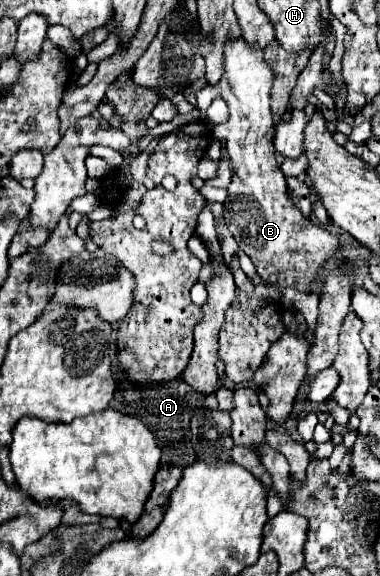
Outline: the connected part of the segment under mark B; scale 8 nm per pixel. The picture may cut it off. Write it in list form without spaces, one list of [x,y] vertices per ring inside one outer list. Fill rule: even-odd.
[[[229,34],[225,42],[225,72],[219,84],[195,92],[200,118],[212,101],[221,96],[229,106],[229,122],[215,126],[217,140],[227,142],[227,152],[233,164],[233,180],[223,203],[224,219],[229,232],[255,264],[259,276],[275,286],[293,286],[311,292],[315,272],[329,260],[339,246],[337,234],[315,226],[291,202],[289,188],[281,168],[275,162],[275,122],[271,118],[271,82],[275,80],[271,66],[263,58],[263,48],[249,44],[245,38]]]

